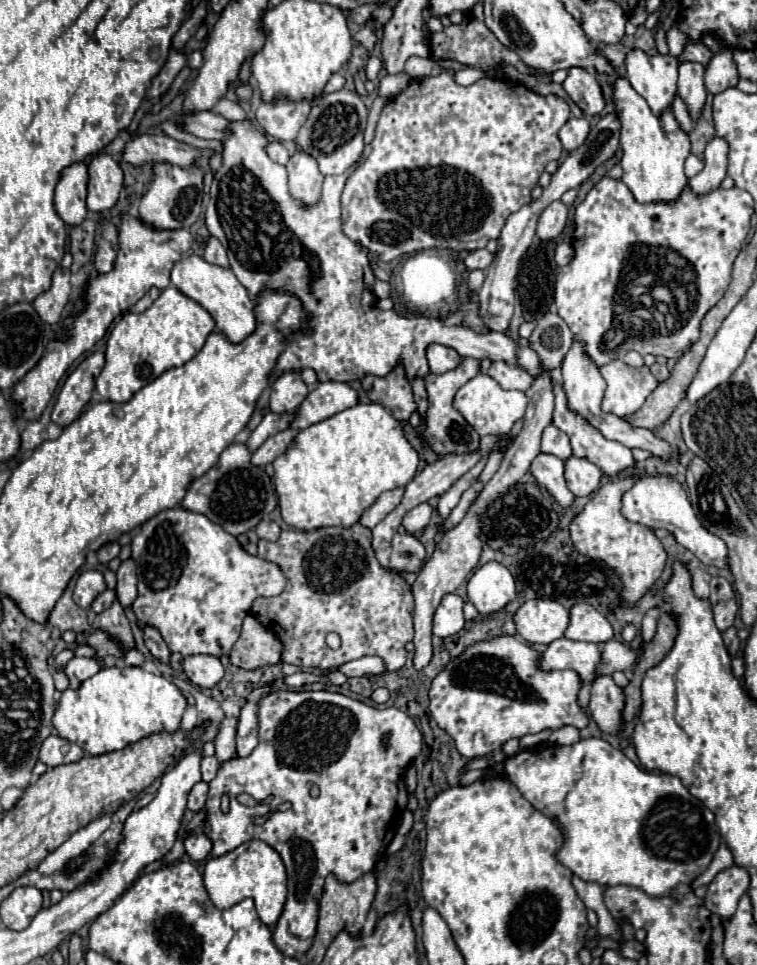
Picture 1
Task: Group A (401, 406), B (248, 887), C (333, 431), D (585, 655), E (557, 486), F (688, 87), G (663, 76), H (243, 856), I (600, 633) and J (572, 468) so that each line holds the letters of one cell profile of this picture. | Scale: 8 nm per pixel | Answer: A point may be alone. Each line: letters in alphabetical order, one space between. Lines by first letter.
A
B H
C
D
E
F
G
I
J

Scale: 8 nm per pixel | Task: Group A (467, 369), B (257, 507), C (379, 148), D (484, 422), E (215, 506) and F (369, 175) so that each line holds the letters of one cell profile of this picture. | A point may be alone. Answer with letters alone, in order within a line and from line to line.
A
B E
C F
D

